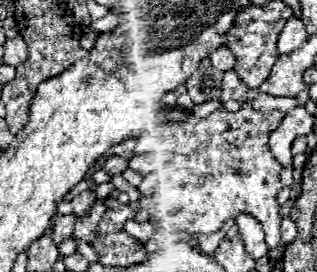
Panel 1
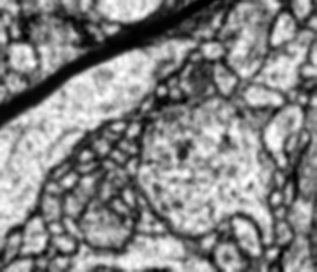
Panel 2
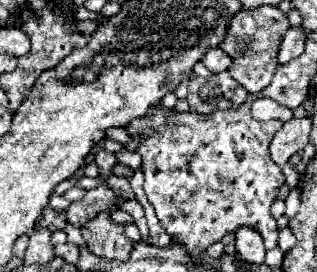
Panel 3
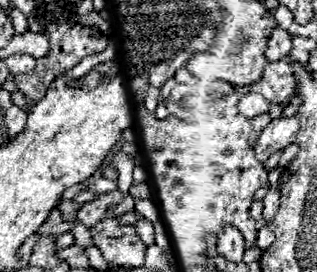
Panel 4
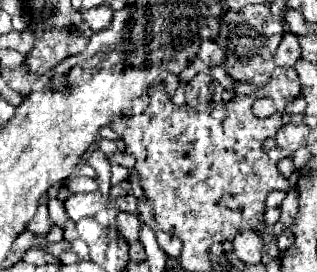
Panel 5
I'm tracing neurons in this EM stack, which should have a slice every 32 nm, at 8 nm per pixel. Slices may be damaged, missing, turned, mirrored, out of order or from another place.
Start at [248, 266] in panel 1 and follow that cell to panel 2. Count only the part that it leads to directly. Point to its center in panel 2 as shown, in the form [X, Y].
[231, 261]

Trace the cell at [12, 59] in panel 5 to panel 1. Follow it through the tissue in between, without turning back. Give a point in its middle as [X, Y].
[4, 74]

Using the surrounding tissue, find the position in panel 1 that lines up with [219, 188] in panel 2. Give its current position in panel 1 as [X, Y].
[223, 188]

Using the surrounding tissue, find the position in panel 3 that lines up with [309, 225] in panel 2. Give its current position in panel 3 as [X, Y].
[313, 231]

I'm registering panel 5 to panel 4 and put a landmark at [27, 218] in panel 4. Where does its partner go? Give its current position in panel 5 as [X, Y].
[20, 214]

